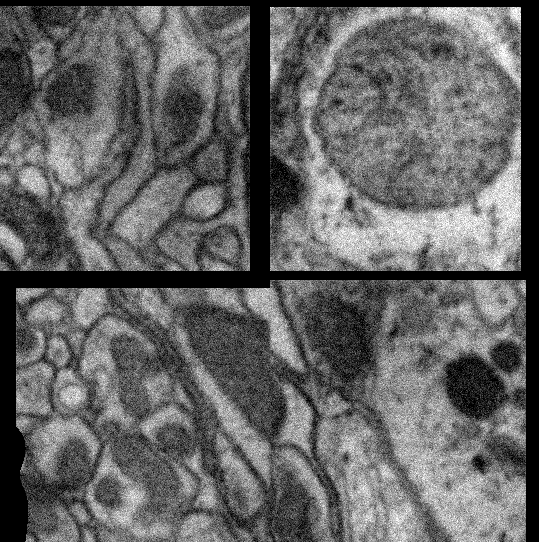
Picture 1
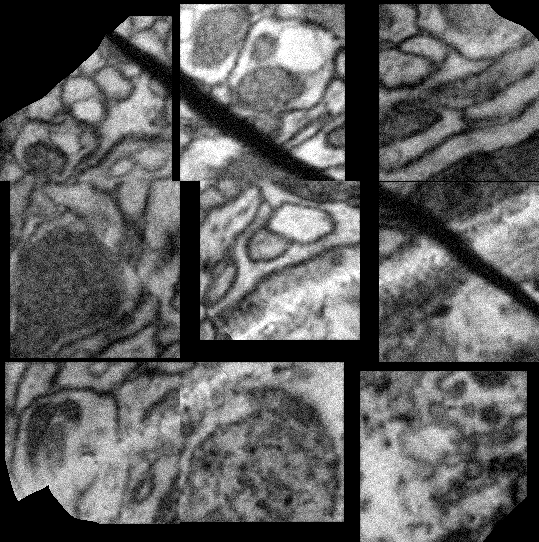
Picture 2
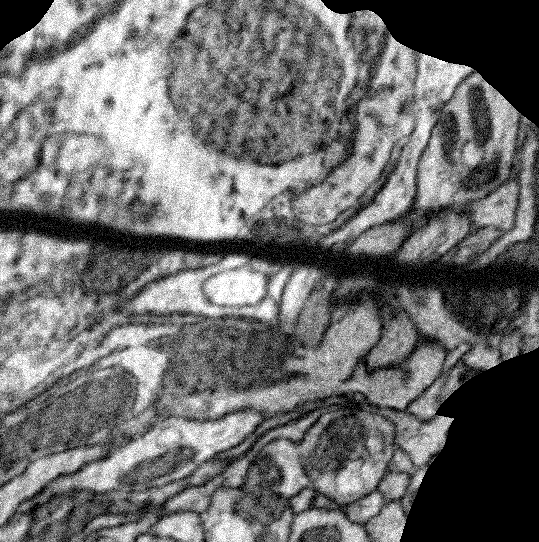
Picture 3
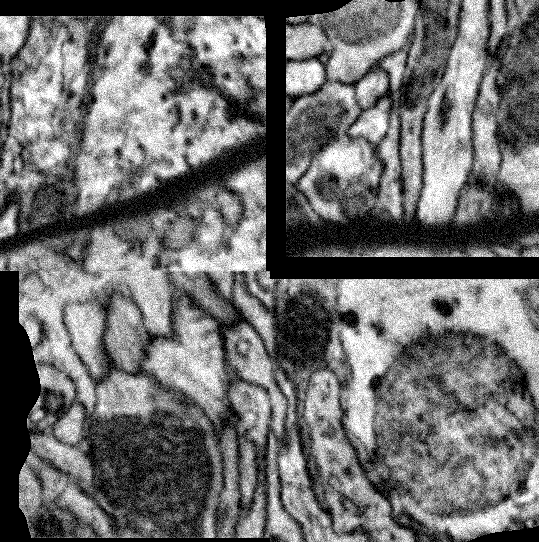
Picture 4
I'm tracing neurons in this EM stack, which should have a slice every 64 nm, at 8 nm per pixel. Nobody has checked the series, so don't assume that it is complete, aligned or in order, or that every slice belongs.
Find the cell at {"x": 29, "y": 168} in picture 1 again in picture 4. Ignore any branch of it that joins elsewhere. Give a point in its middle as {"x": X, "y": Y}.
{"x": 68, "y": 429}

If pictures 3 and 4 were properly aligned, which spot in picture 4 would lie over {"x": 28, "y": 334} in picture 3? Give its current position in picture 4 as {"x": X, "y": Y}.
{"x": 43, "y": 135}

